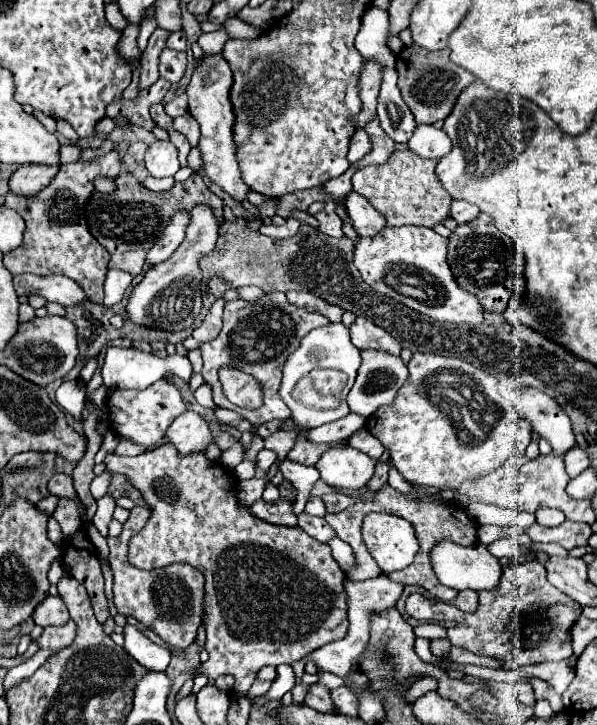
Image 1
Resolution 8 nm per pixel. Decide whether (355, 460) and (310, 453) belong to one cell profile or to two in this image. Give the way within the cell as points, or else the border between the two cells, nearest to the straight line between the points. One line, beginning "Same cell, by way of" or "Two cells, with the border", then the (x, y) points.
Two cells, with the border (315, 467), (315, 465), (320, 461), (320, 458), (322, 458), (322, 456), (324, 455), (324, 452), (327, 452), (327, 449), (345, 448), (349, 445)

